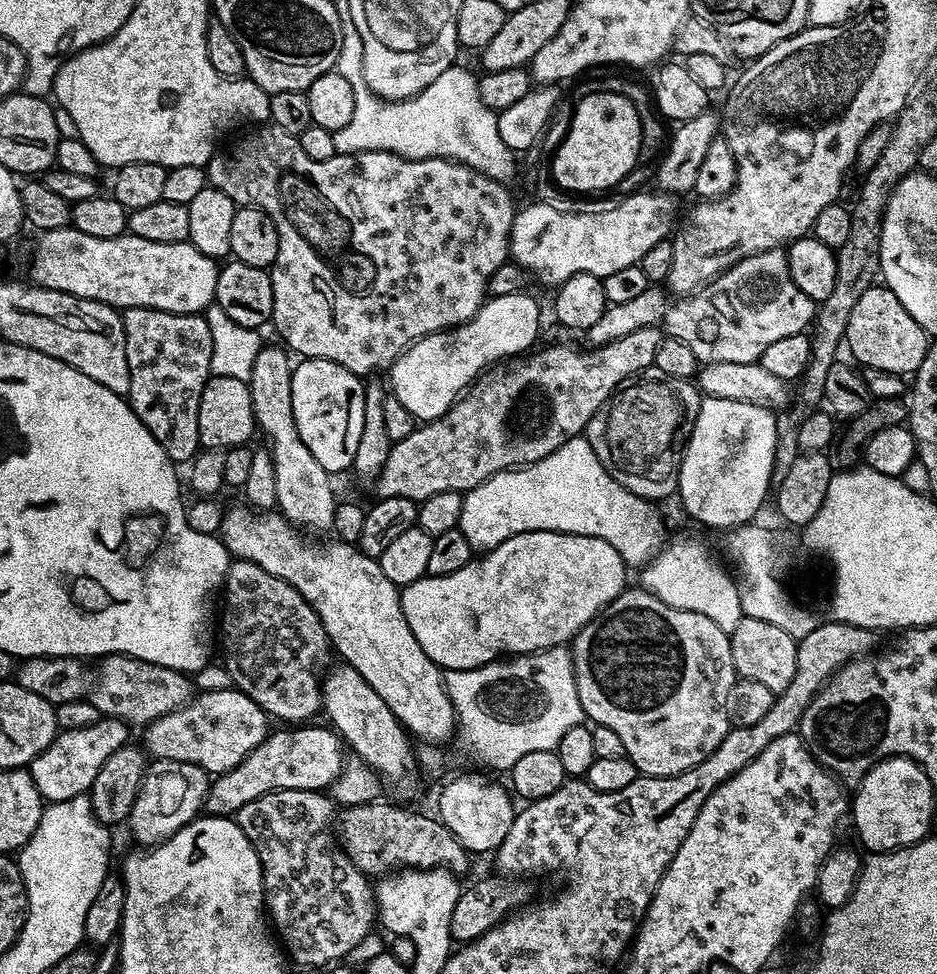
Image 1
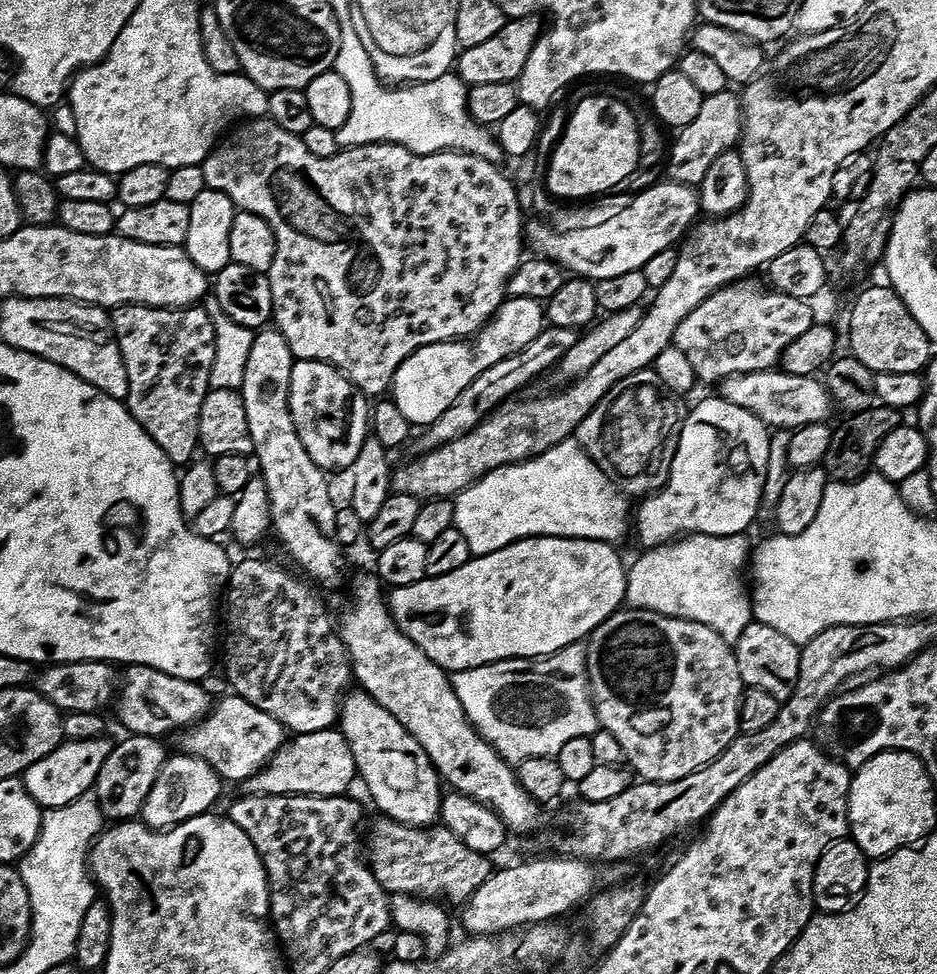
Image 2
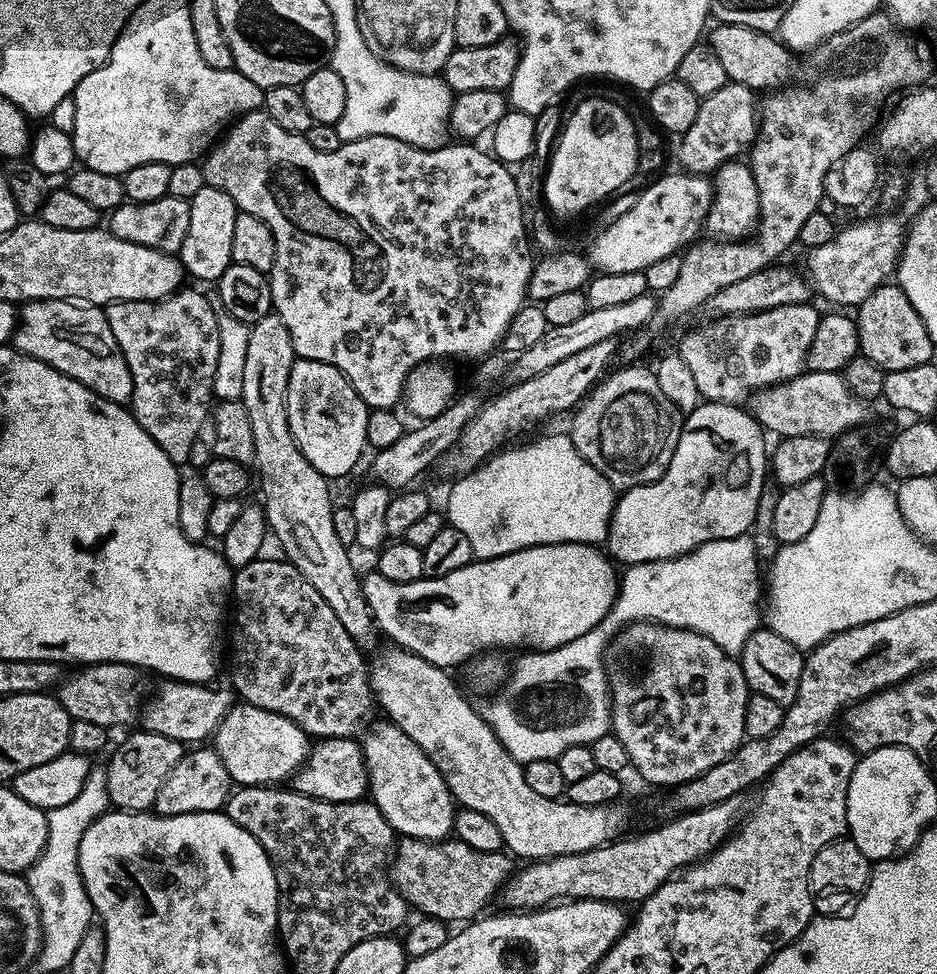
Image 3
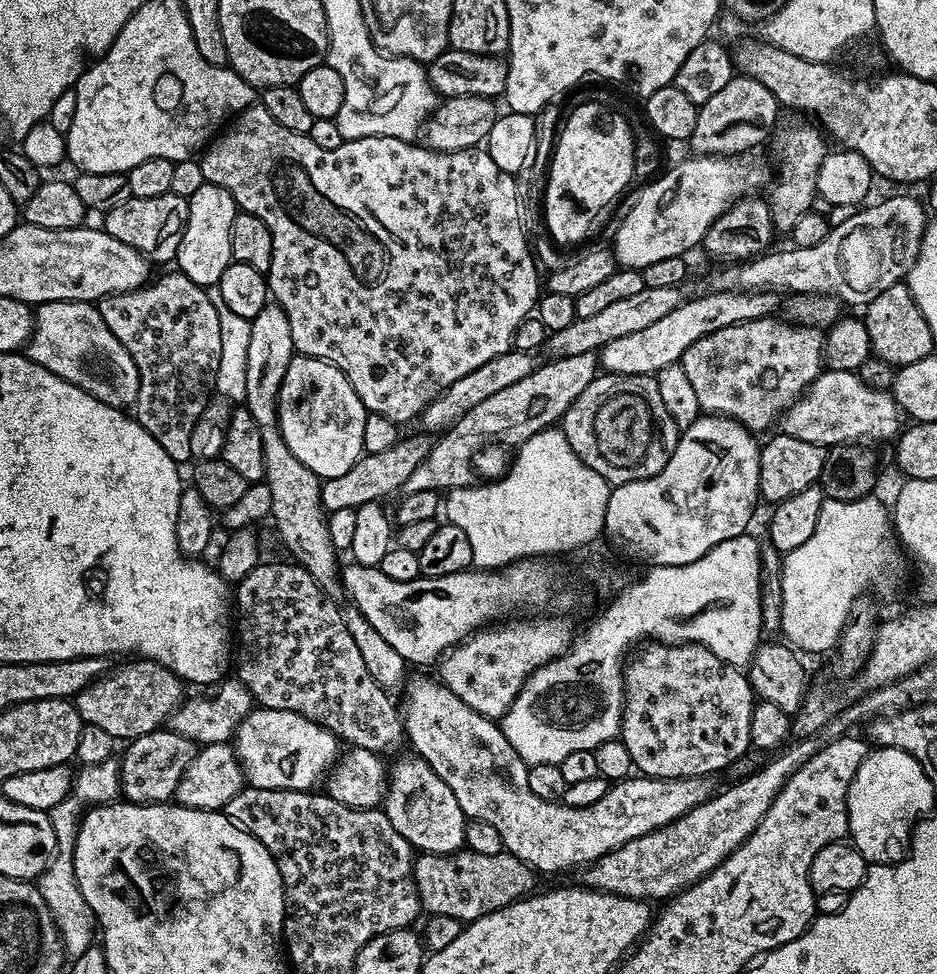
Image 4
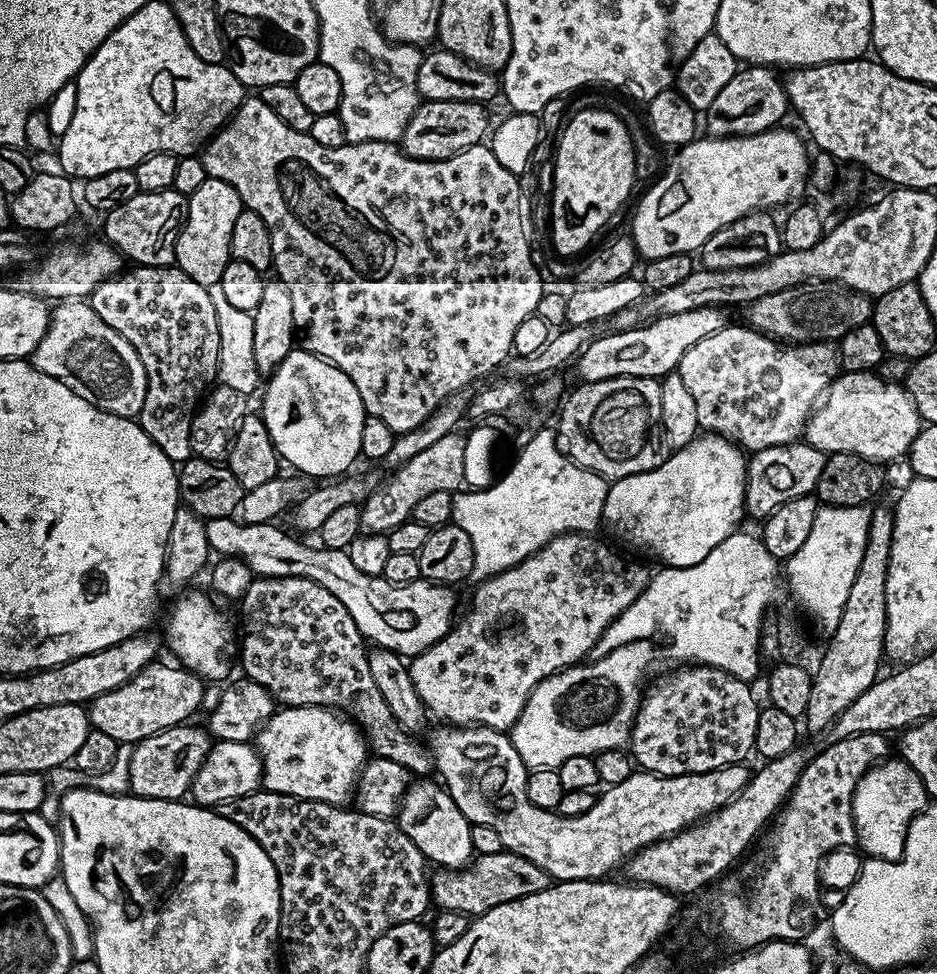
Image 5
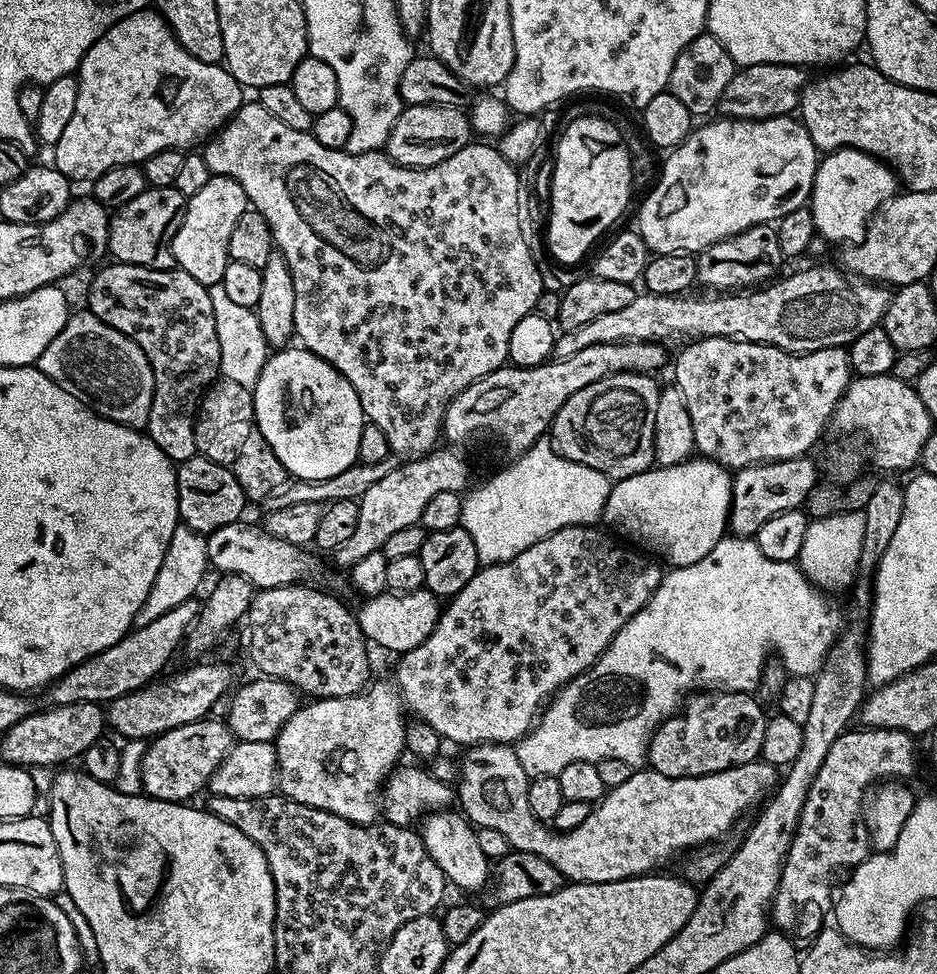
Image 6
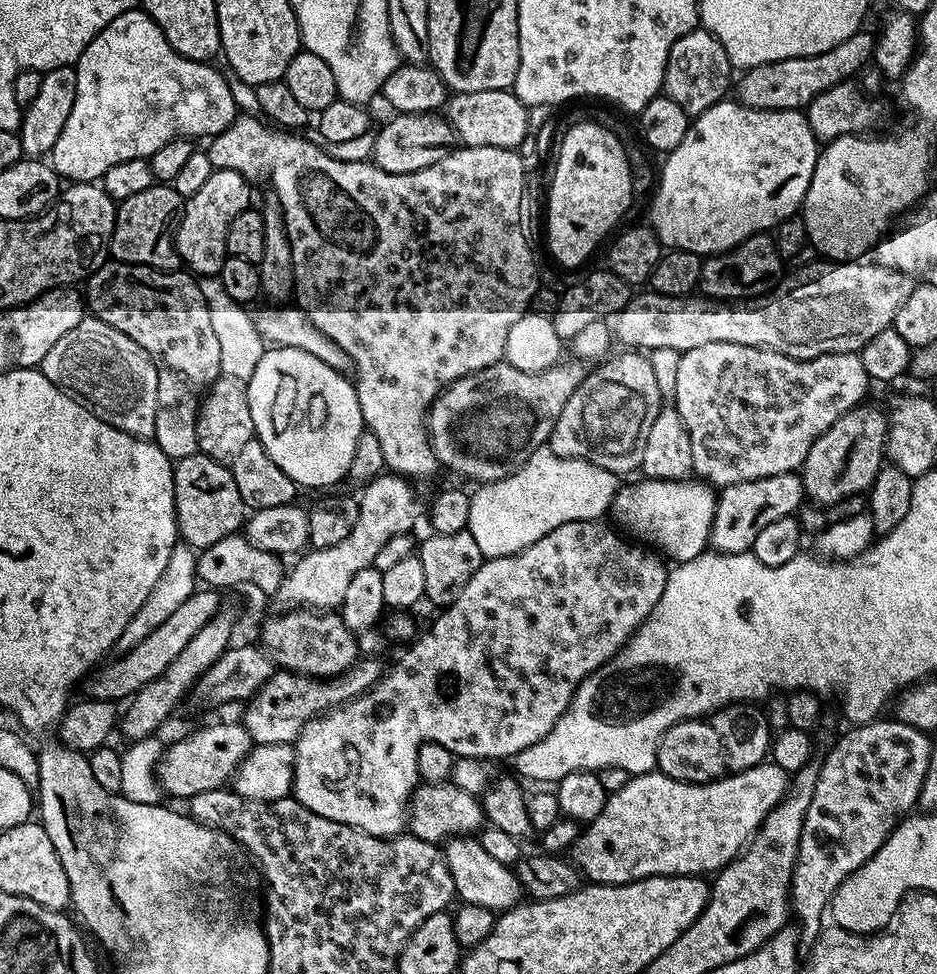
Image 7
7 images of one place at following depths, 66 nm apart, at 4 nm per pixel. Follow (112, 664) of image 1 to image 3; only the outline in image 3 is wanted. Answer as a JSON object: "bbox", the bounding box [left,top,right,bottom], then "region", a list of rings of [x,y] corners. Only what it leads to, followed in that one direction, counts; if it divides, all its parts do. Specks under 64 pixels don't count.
{"bbox":[143,679,234,746],"region":[[[165,679],[161,684],[164,685],[157,690],[156,697],[143,705],[143,731],[166,734],[166,738],[174,738],[185,746],[199,745],[207,741],[204,740],[207,736],[208,739],[215,737],[222,718],[226,718],[234,703],[233,693],[227,687],[212,690],[207,683],[188,684],[185,680],[170,679]]]}

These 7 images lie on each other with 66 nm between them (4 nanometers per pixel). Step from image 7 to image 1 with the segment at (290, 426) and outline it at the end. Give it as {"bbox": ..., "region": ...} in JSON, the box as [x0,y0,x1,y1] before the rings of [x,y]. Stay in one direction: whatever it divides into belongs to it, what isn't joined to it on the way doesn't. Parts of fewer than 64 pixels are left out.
{"bbox":[292,359,365,474],"region":[[[301,359],[292,369],[292,409],[294,422],[306,450],[330,474],[353,467],[358,454],[364,417],[365,381],[350,370],[329,360]]]}

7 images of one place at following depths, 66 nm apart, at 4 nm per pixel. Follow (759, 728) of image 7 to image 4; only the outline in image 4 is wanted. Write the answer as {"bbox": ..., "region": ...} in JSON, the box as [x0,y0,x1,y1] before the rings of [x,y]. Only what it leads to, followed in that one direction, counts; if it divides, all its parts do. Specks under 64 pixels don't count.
{"bbox":[619,642,754,780],"region":[[[648,642],[637,647],[631,653],[630,659],[624,665],[624,711],[620,714],[619,739],[624,741],[626,750],[630,750],[630,758],[637,773],[653,776],[659,780],[670,778],[690,778],[691,776],[712,776],[723,770],[731,769],[736,761],[749,755],[752,743],[750,742],[750,714],[754,703],[752,683],[741,669],[733,664],[726,664],[710,649],[701,644],[661,644]]]}

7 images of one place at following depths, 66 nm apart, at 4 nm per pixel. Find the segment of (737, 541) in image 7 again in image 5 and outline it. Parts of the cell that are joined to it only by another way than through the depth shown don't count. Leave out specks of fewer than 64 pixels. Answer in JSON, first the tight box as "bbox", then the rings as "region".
{"bbox":[744,442,825,518],"region":[[[806,442],[772,446],[751,453],[744,491],[744,507],[747,515],[766,518],[775,508],[790,502],[790,498],[813,495],[818,478],[822,475],[825,459],[825,453],[814,450],[814,446]]]}

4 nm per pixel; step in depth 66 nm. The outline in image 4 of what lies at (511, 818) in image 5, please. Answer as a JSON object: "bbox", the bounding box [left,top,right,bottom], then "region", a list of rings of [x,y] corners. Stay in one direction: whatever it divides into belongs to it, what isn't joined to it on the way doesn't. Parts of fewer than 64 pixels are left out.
{"bbox":[402,676,718,874],"region":[[[416,676],[407,681],[406,684],[406,693],[408,692],[408,697],[405,698],[404,704],[402,700],[402,719],[404,722],[404,731],[406,733],[406,740],[407,743],[410,745],[412,744],[411,751],[415,753],[415,755],[419,756],[420,759],[425,760],[427,764],[432,767],[434,770],[434,774],[438,774],[438,778],[442,778],[442,782],[446,782],[446,786],[450,786],[450,790],[454,790],[454,798],[458,798],[458,806],[462,806],[462,810],[464,811],[465,817],[474,819],[474,820],[481,820],[482,822],[490,822],[490,826],[494,826],[494,830],[498,830],[498,834],[502,834],[502,842],[504,843],[504,847],[507,852],[511,854],[511,856],[518,857],[519,860],[522,862],[526,862],[531,866],[531,868],[536,869],[537,873],[544,874],[544,872],[568,872],[571,870],[571,868],[576,868],[575,870],[583,869],[585,866],[589,864],[593,864],[594,861],[596,861],[598,858],[602,858],[606,854],[610,854],[610,850],[618,850],[618,846],[622,846],[626,842],[630,842],[634,838],[642,838],[642,834],[650,834],[653,832],[656,828],[664,828],[669,824],[670,822],[674,822],[679,816],[682,814],[686,814],[693,808],[694,806],[698,806],[702,802],[706,802],[708,799],[711,798],[711,796],[715,796],[718,791],[718,785],[715,784],[715,779],[713,779],[712,776],[691,776],[690,778],[670,778],[669,780],[659,780],[658,778],[654,778],[653,776],[646,776],[643,774],[636,774],[633,775],[631,778],[622,780],[616,783],[613,783],[611,787],[609,787],[608,792],[606,794],[602,794],[602,798],[598,798],[598,802],[594,802],[594,806],[582,806],[581,808],[575,808],[574,806],[566,806],[563,802],[557,802],[554,800],[543,800],[542,798],[538,798],[534,794],[534,790],[530,790],[530,778],[528,777],[528,770],[529,765],[525,764],[524,759],[517,754],[517,752],[514,750],[514,746],[510,746],[510,742],[506,738],[506,734],[504,733],[503,727],[497,721],[490,719],[488,716],[483,716],[482,714],[478,714],[475,712],[473,708],[470,706],[466,706],[466,702],[462,702],[462,698],[460,696],[456,696],[452,691],[448,689],[447,684],[441,684],[439,679],[433,678],[432,680],[428,676]]]}

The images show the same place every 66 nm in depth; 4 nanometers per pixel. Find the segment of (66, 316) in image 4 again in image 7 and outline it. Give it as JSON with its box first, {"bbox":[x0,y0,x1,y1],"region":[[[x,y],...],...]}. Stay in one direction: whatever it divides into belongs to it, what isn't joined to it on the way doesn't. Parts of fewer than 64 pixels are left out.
{"bbox":[38,318,158,440],"region":[[[86,318],[74,326],[58,342],[54,342],[50,354],[38,365],[41,372],[54,386],[58,386],[67,396],[74,398],[86,410],[90,410],[102,422],[114,426],[140,440],[152,440],[154,434],[154,410],[158,402],[158,370],[154,370],[154,362],[137,346],[133,340],[126,338],[114,326],[106,326],[106,322],[95,318]]]}

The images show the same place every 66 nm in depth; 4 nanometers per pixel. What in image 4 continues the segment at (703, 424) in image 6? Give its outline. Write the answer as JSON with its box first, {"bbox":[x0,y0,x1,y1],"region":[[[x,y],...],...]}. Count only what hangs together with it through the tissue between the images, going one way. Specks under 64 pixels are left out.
{"bbox":[683,316,825,434],"region":[[[764,316],[760,320],[747,320],[734,326],[726,326],[722,330],[714,330],[714,334],[706,334],[706,338],[698,338],[690,350],[686,350],[683,366],[686,378],[694,385],[694,394],[698,394],[698,406],[701,413],[713,416],[728,416],[737,420],[753,434],[767,433],[768,427],[775,425],[784,411],[799,400],[808,387],[815,382],[824,362],[825,333],[818,328],[805,324],[793,324],[787,319],[776,320],[772,316]]]}

